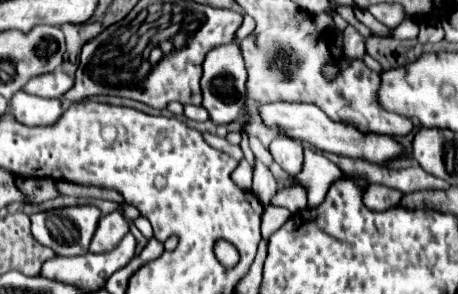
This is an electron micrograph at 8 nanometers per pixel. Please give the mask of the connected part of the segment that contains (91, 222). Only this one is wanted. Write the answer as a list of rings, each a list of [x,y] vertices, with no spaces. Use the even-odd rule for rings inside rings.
[[[70,206],[70,208],[56,208],[46,212],[30,214],[32,220],[32,234],[36,240],[46,242],[58,256],[80,256],[86,254],[86,248],[94,236],[94,230],[100,220],[100,210],[96,206]]]

